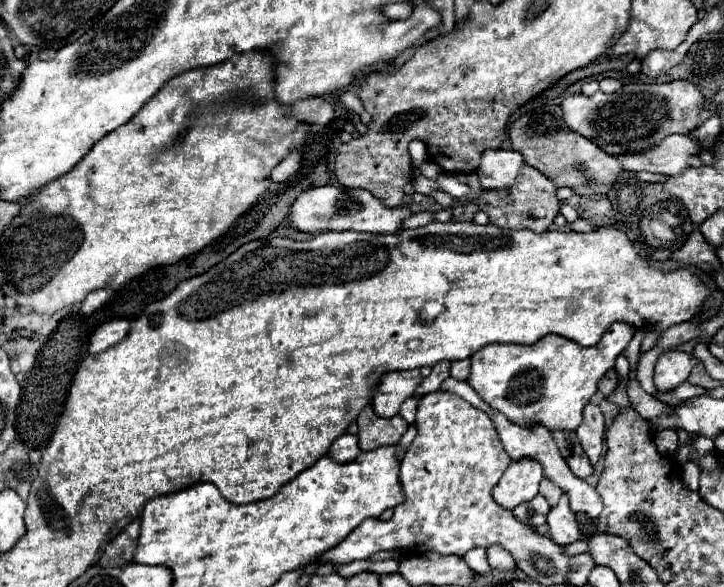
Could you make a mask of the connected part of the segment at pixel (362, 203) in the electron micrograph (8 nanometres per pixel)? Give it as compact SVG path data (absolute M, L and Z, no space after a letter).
M320 186L302 192L290 208L288 220L298 226L302 232L372 232L372 234L398 234L402 230L402 222L412 214L408 206L388 208L382 206L378 198L364 189L349 189L343 186Z

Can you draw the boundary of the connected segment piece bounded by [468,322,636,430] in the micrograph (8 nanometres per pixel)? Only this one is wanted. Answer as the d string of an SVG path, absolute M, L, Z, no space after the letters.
M614 322L598 344L584 348L572 340L566 340L558 334L548 334L534 342L532 346L522 344L492 344L492 348L482 348L476 354L472 354L472 374L468 378L468 384L480 394L480 398L502 412L508 420L516 424L544 424L548 430L576 430L582 422L582 408L590 402L590 398L598 392L598 382L602 376L614 368L614 362L618 354L624 352L624 348L634 338L636 328L626 322Z

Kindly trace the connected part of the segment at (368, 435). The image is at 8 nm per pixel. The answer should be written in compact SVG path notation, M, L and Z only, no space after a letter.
M396 414L392 418L376 418L370 428L360 428L358 438L360 438L360 448L362 450L376 450L380 446L390 446L398 444L402 434L406 432L408 424L406 420Z

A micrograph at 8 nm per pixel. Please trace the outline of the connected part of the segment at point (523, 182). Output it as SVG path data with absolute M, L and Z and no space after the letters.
M524 164L520 174L518 174L518 182L508 186L508 188L500 188L500 190L484 190L482 198L478 202L478 208L482 212L488 214L490 224L498 226L498 228L506 228L506 230L532 230L536 234L544 234L550 230L556 214L560 212L560 200L556 198L556 184L544 176L540 170Z

